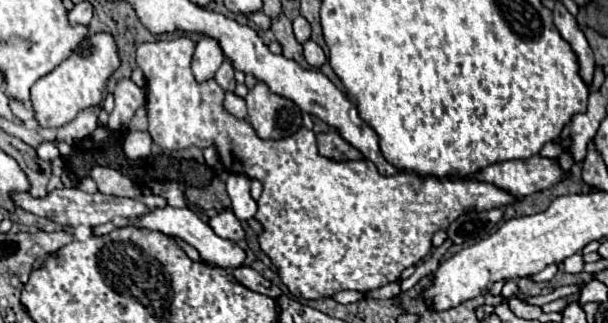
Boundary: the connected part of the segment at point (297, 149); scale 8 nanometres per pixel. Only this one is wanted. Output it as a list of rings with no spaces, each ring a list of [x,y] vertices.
[[[186,36],[168,42],[144,42],[138,46],[136,60],[146,76],[148,88],[148,134],[160,148],[166,150],[172,150],[172,144],[194,144],[198,148],[214,146],[228,172],[246,174],[248,178],[256,178],[264,184],[256,212],[256,218],[264,224],[264,232],[258,236],[258,242],[278,268],[282,282],[296,298],[316,300],[330,298],[340,290],[368,292],[386,286],[398,280],[404,268],[420,262],[432,248],[434,232],[448,228],[448,224],[460,214],[472,212],[474,208],[478,212],[502,208],[516,200],[512,192],[506,192],[490,182],[424,180],[402,172],[398,172],[398,176],[382,176],[370,160],[332,162],[316,152],[316,138],[312,136],[312,130],[306,128],[300,128],[294,136],[280,142],[262,140],[248,122],[242,122],[224,110],[224,92],[214,80],[204,84],[194,80],[190,70],[194,46],[196,44]]]

